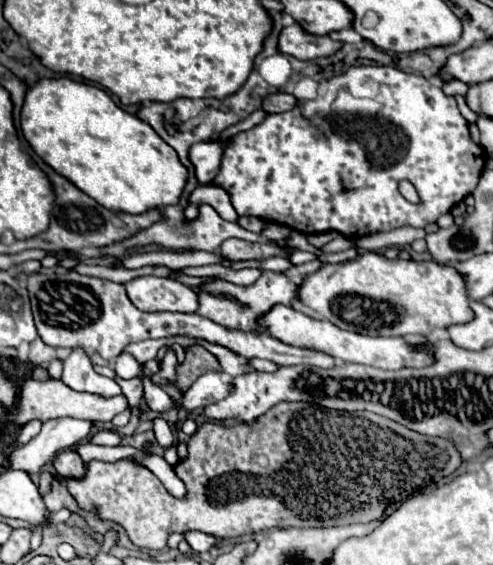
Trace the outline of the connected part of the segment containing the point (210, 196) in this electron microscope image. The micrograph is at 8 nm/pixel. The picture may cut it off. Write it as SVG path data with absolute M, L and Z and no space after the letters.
M198 186L190 198L188 198L188 206L184 208L184 216L186 220L196 220L196 214L198 214L198 206L200 204L208 204L212 206L224 220L230 220L234 222L238 218L238 214L234 212L232 204L230 204L230 198L228 194L220 188L220 186Z

